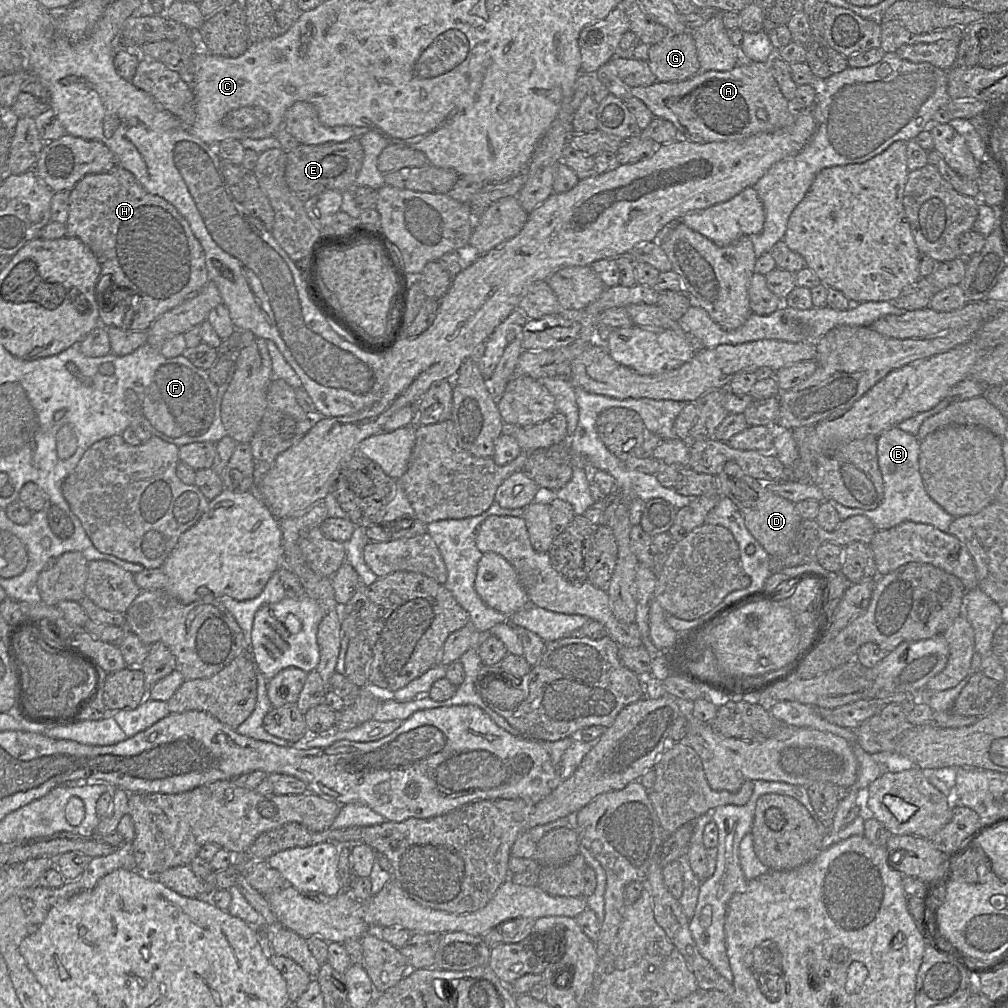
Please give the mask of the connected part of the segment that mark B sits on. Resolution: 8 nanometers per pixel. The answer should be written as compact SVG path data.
M892 427L877 436L878 465L884 484L884 497L874 510L849 508L836 501L829 501L836 509L841 520L861 515L869 518L877 531L888 530L905 521L930 524L944 533L948 533L955 517L948 514L928 495L919 472L920 441L916 436L897 427Z

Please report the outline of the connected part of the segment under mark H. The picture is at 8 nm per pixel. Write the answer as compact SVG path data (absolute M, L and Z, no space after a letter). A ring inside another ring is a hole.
M121 166L107 172L86 175L69 192L66 236L79 238L100 264L96 301L99 323L106 328L147 331L162 314L196 295L210 281L203 248L187 220L162 197L147 192Z

